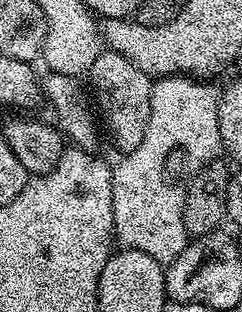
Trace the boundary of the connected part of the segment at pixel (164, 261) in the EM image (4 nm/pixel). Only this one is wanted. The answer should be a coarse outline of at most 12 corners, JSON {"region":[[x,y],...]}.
{"region":[[211,96],[155,104],[111,169],[116,241],[186,253],[189,177],[220,155]]}

